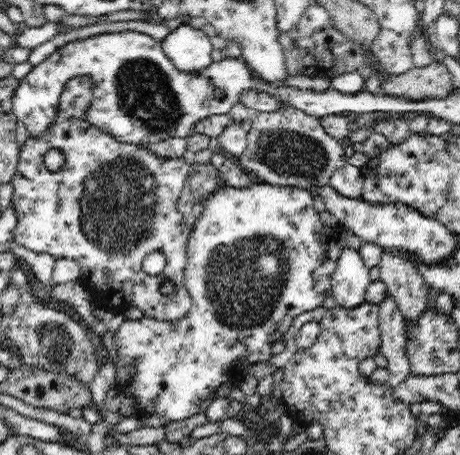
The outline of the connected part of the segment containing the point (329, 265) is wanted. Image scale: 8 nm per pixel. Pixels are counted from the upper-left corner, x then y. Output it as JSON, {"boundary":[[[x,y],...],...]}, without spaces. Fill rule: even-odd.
{"boundary":[[[259,183],[245,187],[245,189],[223,187],[223,189],[215,191],[203,203],[203,216],[200,218],[197,226],[192,229],[186,250],[188,265],[184,272],[185,286],[192,298],[192,307],[189,313],[185,317],[177,319],[177,321],[157,321],[145,316],[138,320],[125,319],[120,325],[119,331],[108,339],[108,342],[115,349],[116,379],[125,388],[125,395],[135,397],[136,407],[140,413],[157,414],[167,418],[168,421],[181,421],[197,414],[199,406],[220,385],[233,382],[235,375],[245,373],[247,367],[271,359],[271,345],[281,341],[297,315],[301,315],[301,313],[305,313],[309,309],[315,309],[317,305],[323,305],[325,298],[332,295],[332,276],[336,269],[333,259],[338,259],[340,253],[327,253],[327,255],[323,253],[321,231],[325,227],[323,227],[321,222],[320,213],[315,211],[312,199],[312,192],[307,189]]]}

